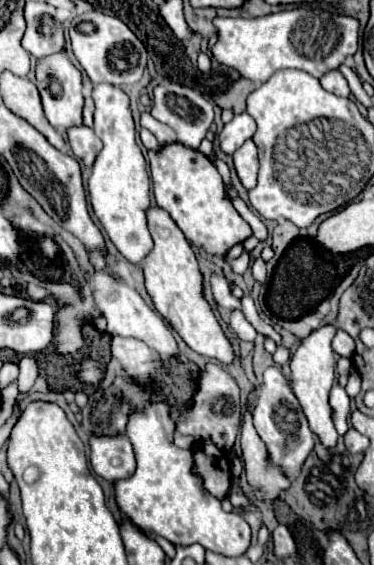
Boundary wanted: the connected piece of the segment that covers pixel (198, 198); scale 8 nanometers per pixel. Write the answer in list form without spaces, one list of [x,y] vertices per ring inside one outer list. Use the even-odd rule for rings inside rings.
[[[179,143],[163,145],[161,151],[149,151],[149,167],[157,205],[169,211],[193,245],[211,255],[225,255],[233,245],[251,237],[249,223],[243,221],[233,203],[225,197],[225,185],[219,171],[201,151],[193,151]]]

